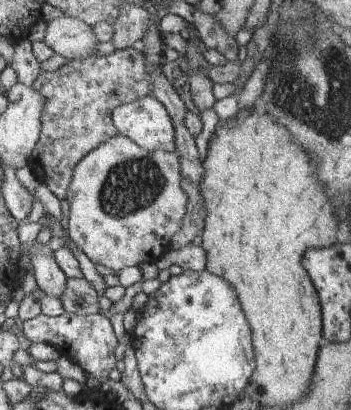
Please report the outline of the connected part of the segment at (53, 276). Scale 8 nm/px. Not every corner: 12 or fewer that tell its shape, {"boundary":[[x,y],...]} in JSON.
{"boundary":[[34,241],[29,254],[43,294],[61,300],[67,278],[53,250]]}

